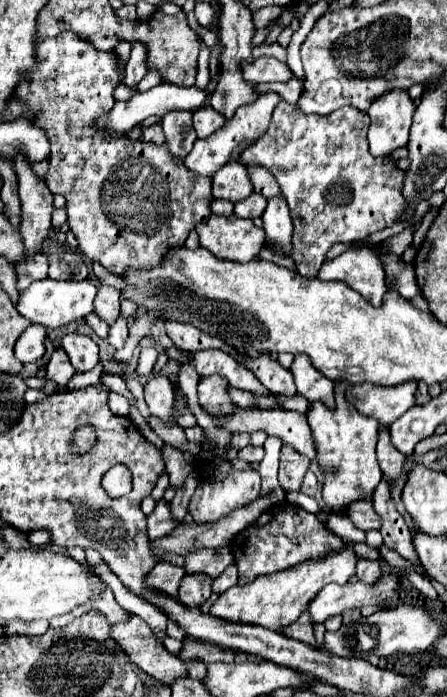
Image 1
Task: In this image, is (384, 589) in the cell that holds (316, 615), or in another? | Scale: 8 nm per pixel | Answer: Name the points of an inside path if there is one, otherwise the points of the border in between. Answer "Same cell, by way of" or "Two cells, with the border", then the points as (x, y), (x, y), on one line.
Same cell, by way of (350, 597)

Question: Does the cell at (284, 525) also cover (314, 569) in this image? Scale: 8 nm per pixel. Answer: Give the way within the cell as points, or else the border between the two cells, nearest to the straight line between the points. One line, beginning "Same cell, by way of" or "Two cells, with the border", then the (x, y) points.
Two cells, with the border (255, 579), (257, 576), (298, 567), (300, 563), (304, 563), (308, 559), (318, 559), (322, 555), (333, 554), (334, 551), (342, 550), (344, 544)

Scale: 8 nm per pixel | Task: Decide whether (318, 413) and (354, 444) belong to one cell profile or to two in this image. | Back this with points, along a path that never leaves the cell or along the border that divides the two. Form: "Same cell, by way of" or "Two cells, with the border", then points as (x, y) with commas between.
Same cell, by way of (342, 446)

